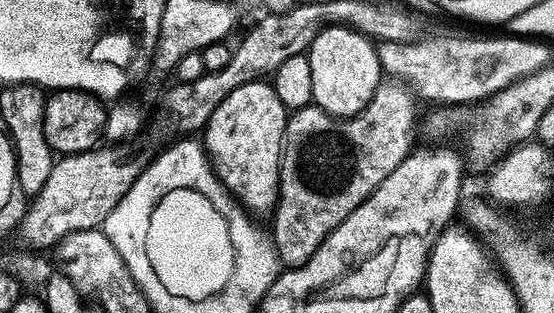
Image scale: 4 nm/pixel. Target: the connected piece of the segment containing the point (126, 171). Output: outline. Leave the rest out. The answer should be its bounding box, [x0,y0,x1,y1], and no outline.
[21,149,139,249]

